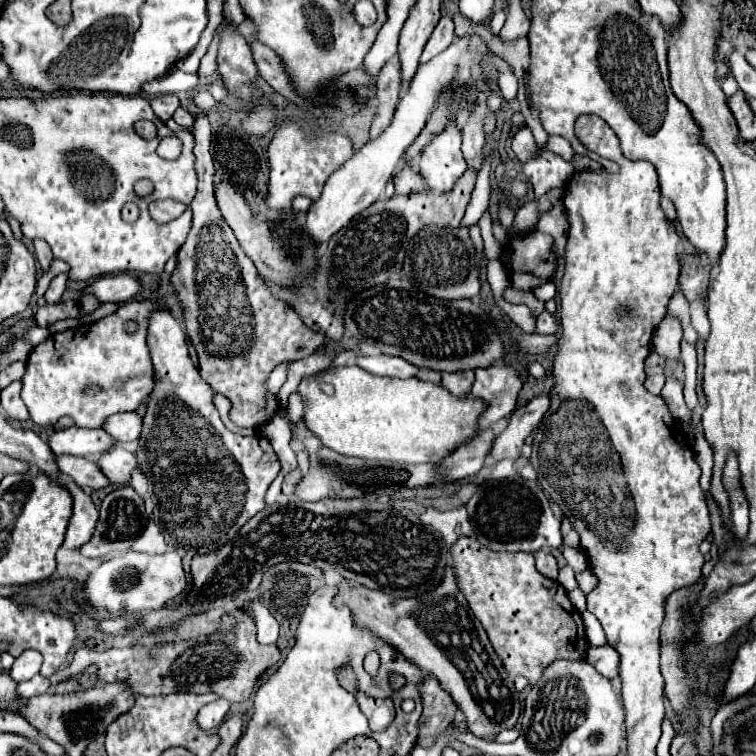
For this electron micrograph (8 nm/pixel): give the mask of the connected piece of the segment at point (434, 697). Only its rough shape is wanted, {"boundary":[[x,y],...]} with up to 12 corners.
{"boundary":[[431,675],[421,685],[419,741],[435,737],[457,705]]}

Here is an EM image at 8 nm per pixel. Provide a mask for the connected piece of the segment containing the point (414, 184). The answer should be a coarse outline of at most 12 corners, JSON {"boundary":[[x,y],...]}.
{"boundary":[[405,163],[395,175],[395,193],[411,195],[429,191],[413,165]]}

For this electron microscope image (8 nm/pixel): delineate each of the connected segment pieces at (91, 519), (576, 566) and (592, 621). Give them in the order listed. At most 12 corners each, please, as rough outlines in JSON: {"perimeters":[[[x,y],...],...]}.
{"perimeters":[[[65,481],[73,495],[73,517],[63,547],[77,551],[91,541],[99,511],[79,485]],[[563,545],[563,557],[581,573],[589,567],[587,553],[581,547]],[[581,613],[587,641],[603,645],[601,623],[589,613]]]}

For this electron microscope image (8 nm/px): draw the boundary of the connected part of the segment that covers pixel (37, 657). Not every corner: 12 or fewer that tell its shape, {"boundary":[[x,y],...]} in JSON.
{"boundary":[[27,649],[13,663],[13,679],[25,681],[41,669],[41,653]]}

